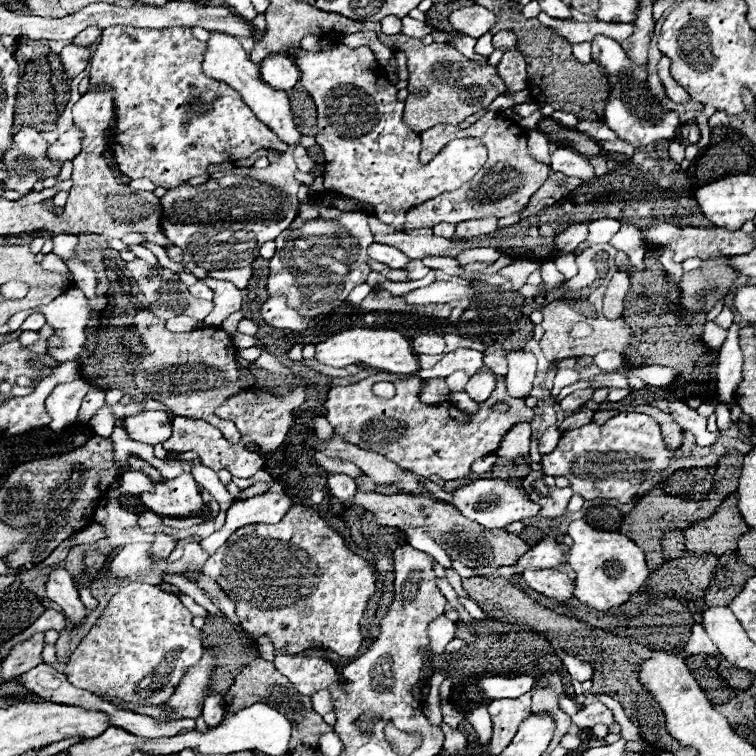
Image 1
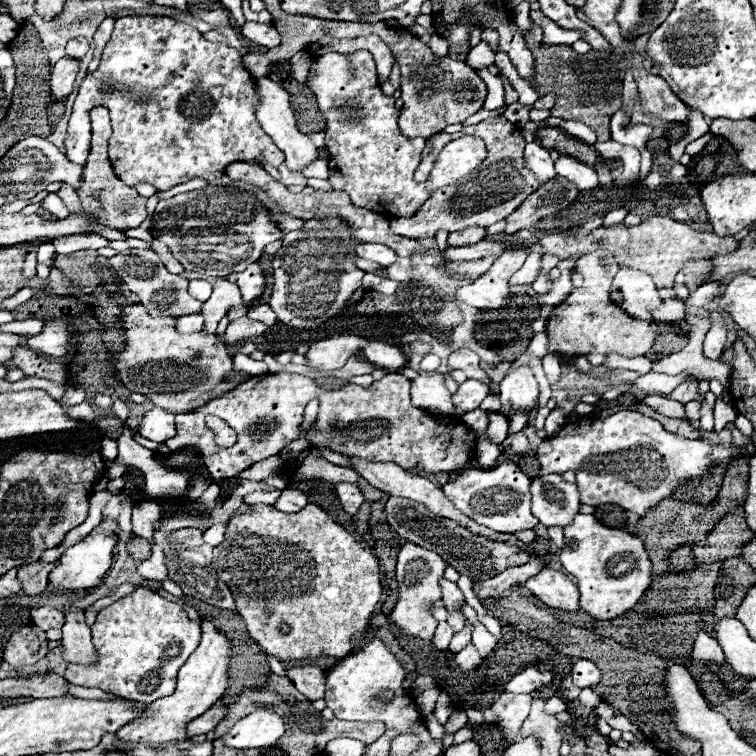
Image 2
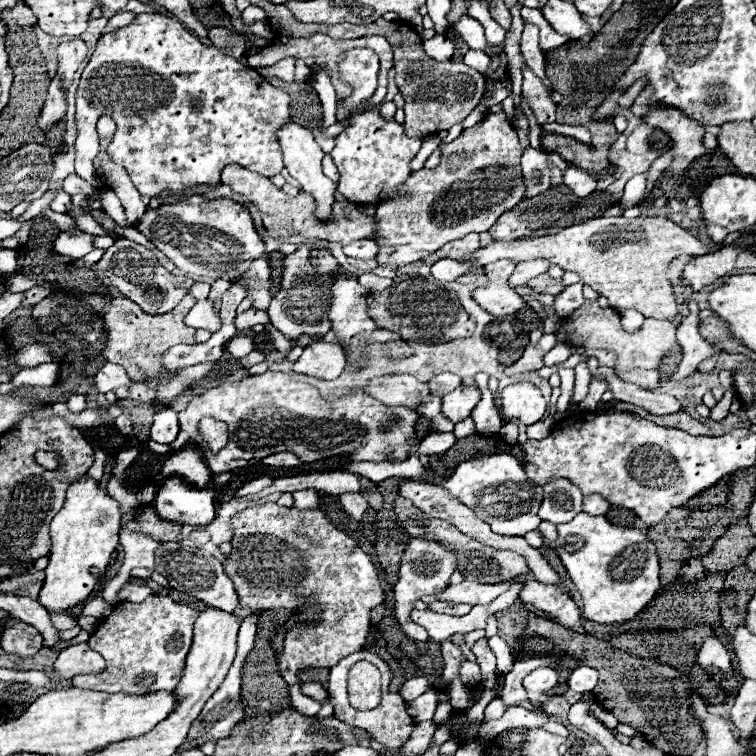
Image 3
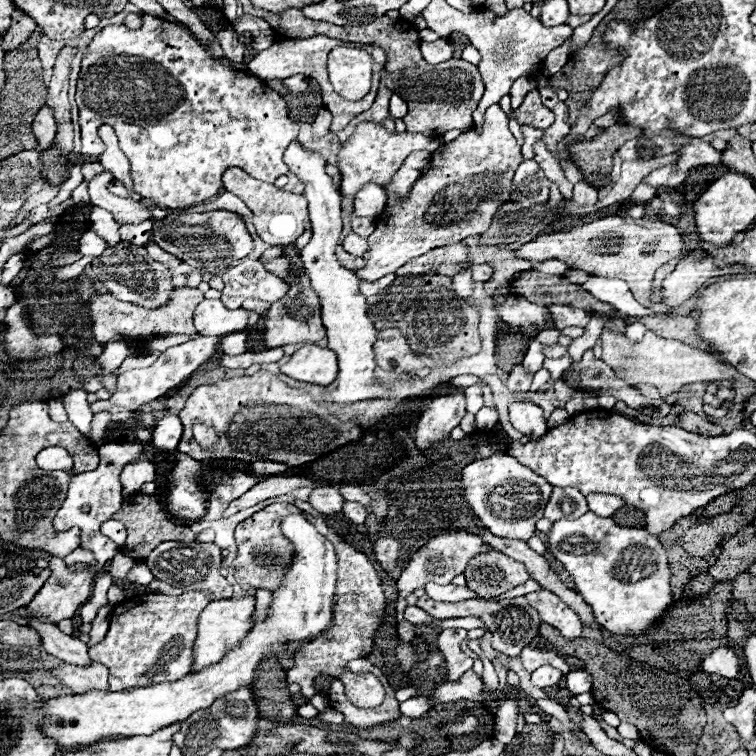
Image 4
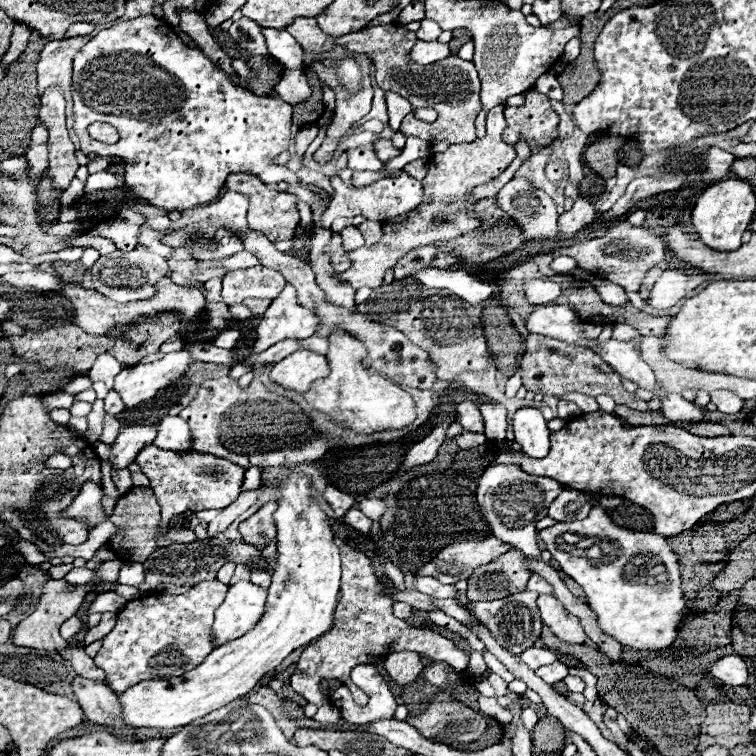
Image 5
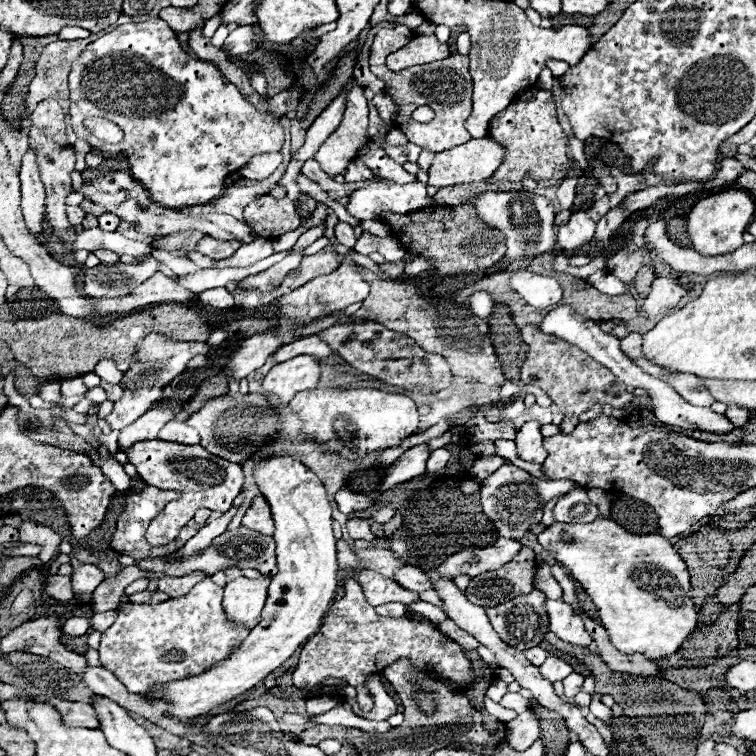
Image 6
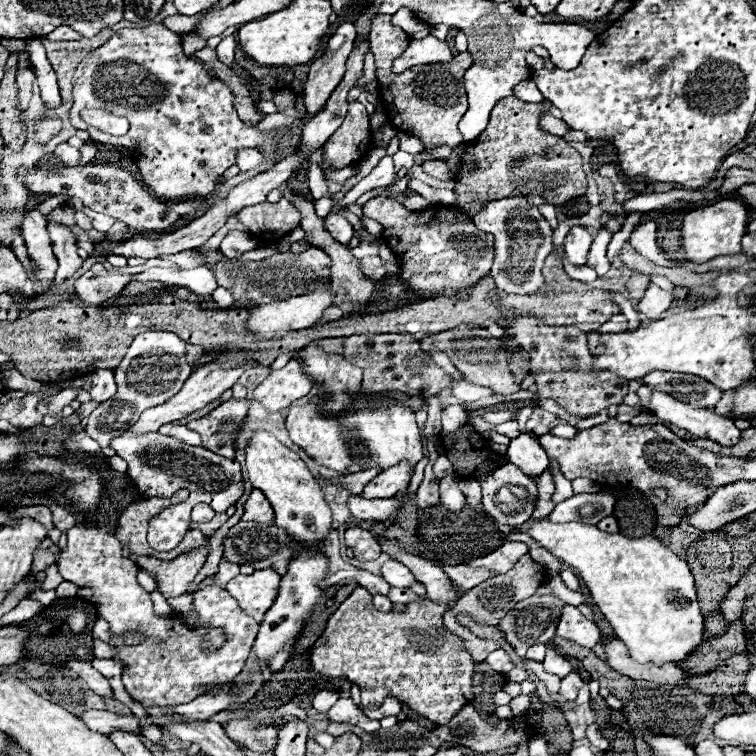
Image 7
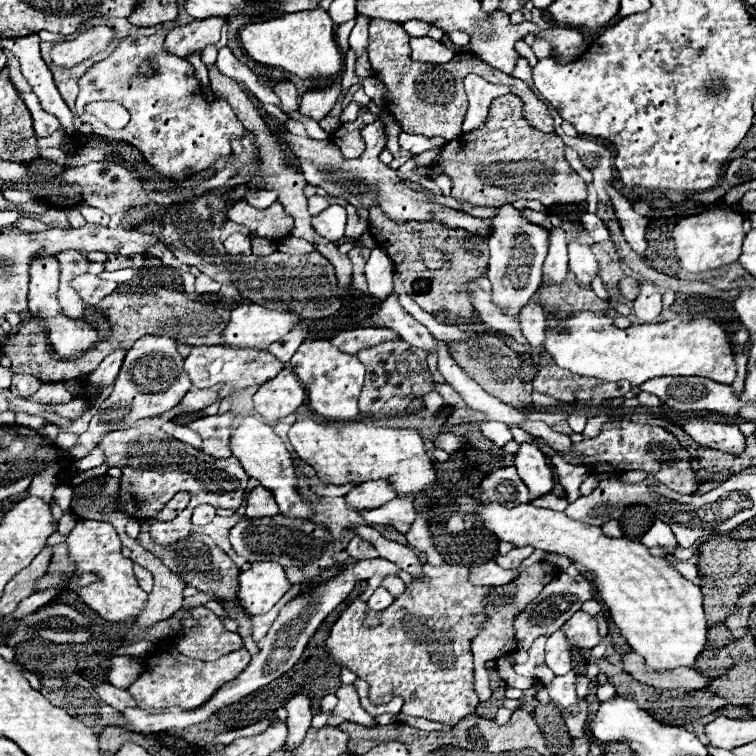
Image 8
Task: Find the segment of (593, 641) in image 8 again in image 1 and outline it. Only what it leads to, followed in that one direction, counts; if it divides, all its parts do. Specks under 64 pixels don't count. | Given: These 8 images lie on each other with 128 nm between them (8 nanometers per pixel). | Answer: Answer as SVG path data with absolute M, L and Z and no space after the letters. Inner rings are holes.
M554 568L526 570L522 574L522 578L532 590L544 594L546 598L566 602L574 596L574 582L568 578L566 572L560 572L560 570L554 570Z

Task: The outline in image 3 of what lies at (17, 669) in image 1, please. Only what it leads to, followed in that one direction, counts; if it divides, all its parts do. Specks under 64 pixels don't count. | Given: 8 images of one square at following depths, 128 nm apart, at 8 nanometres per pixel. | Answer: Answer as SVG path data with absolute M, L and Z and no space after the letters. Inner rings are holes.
M14 624L2 632L2 648L16 656L32 656L42 648L42 636L28 624Z

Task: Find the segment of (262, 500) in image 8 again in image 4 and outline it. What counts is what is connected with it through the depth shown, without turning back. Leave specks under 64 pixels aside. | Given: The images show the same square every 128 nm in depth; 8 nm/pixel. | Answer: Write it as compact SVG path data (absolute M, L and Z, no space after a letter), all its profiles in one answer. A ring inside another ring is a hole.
M276 502L276 504L262 508L260 512L252 514L250 518L246 518L244 522L236 526L238 556L234 560L234 578L244 590L254 592L258 588L266 588L274 592L280 586L280 580L288 564L292 562L292 544L284 538L280 530L280 518L288 514L296 514L296 512L300 512L296 506L288 502Z

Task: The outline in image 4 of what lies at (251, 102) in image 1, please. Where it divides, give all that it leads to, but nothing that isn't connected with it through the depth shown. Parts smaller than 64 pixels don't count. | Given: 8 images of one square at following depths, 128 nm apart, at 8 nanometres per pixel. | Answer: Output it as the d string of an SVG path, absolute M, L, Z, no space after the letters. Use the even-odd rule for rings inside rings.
M292 142L284 152L284 162L288 164L290 172L306 184L304 196L310 202L308 210L312 222L312 240L300 250L300 256L304 262L304 272L310 276L310 284L320 300L320 316L328 334L328 348L336 352L338 368L340 368L336 380L324 388L322 400L344 406L344 404L354 404L358 400L392 398L390 388L386 384L378 384L374 376L376 362L374 362L372 344L376 340L378 330L372 326L372 322L366 316L366 298L358 290L360 280L352 270L342 268L334 256L334 248L342 232L342 220L340 220L342 196L338 190L334 190L332 178L324 172L326 162L320 158L320 154L306 152L298 142Z

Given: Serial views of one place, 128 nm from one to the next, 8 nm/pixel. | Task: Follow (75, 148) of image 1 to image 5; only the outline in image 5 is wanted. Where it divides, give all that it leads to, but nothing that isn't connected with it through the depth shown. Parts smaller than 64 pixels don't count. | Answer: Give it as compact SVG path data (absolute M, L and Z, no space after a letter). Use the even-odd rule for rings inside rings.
M148 14L98 32L76 56L72 70L74 130L84 154L120 156L126 164L126 184L138 198L148 200L168 212L210 204L218 198L224 180L232 172L258 176L264 184L298 184L298 176L284 166L272 164L280 152L288 150L292 106L280 98L266 98L234 86L198 48L188 48L174 30L160 18ZM92 122L108 122L120 132L116 144L102 144L91 138L86 128Z

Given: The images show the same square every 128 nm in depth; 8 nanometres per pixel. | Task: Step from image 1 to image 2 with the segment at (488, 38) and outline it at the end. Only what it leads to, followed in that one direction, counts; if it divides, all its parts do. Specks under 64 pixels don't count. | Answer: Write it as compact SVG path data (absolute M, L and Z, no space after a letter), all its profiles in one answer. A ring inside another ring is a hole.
M480 42L478 46L472 46L466 58L466 64L474 70L482 70L482 68L490 68L494 64L494 52L490 50L488 44Z

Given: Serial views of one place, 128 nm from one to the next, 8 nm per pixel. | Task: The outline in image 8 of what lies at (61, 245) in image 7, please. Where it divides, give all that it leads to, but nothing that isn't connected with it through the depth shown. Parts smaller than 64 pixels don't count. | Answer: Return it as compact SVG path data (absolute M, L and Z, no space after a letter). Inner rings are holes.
M64 250L64 252L60 252L58 254L58 262L60 262L60 268L64 268L62 274L84 274L84 272L88 272L90 264L90 261L86 260L76 250Z

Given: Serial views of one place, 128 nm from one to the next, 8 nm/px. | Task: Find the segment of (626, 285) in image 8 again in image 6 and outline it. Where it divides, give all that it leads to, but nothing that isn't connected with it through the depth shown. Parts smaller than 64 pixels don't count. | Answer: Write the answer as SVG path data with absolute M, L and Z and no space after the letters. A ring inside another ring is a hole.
M648 266L640 268L640 272L636 274L636 280L634 280L634 288L636 288L636 294L640 298L644 298L650 292L650 284L652 284L652 280L656 277L654 270Z

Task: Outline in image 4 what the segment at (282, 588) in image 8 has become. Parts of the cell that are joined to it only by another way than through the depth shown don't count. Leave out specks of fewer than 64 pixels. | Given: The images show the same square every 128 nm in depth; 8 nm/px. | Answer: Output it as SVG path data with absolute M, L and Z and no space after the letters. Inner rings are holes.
M246 592L242 596L232 596L226 600L214 600L208 604L208 608L204 608L204 612L200 614L198 620L198 638L196 638L196 646L194 646L194 666L192 672L198 672L200 668L220 662L222 656L234 648L244 636L246 632L252 628L252 614L256 610L256 600L252 592Z

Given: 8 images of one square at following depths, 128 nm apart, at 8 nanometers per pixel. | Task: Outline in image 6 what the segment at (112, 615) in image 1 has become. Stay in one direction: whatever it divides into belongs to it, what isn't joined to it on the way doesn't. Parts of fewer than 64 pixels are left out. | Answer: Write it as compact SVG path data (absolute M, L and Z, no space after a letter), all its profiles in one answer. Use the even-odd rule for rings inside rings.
M210 578L198 582L190 594L160 604L122 602L116 608L116 622L102 632L100 662L134 694L148 694L156 684L196 676L226 660L248 636L248 628L228 620L222 606L224 588Z

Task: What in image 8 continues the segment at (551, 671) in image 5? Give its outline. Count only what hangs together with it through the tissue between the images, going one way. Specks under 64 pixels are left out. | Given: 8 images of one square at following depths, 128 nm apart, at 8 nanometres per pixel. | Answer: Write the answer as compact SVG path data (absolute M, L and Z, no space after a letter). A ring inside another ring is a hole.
M562 628L556 630L546 642L546 666L556 676L562 676L572 670L572 646L568 644Z

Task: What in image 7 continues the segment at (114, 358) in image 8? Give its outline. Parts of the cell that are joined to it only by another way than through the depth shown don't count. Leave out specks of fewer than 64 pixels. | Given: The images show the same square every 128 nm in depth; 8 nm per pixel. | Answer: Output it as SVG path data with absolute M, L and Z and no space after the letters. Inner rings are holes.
M98 370L98 372L94 372L92 376L90 376L90 382L92 382L92 386L90 386L90 396L92 396L92 400L96 400L96 402L104 402L104 400L108 400L112 394L116 394L116 382L114 382L114 370Z

